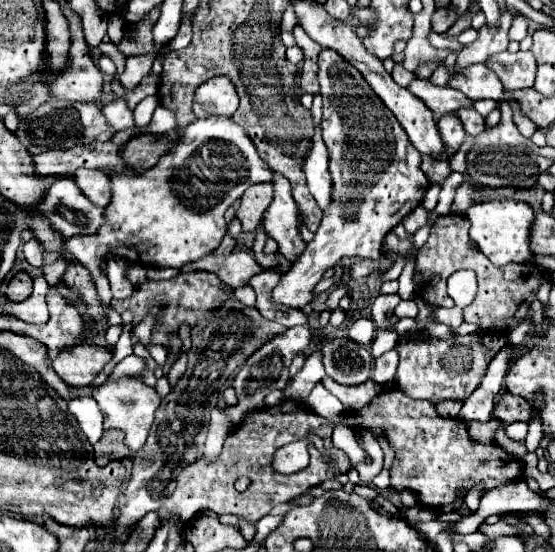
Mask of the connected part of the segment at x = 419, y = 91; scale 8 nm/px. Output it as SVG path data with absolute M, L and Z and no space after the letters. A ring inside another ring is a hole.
M413 80L409 86L409 92L415 94L417 98L421 98L435 114L451 114L459 108L473 108L475 100L467 98L463 92L455 90L455 88L441 88L441 86L435 86L431 84L429 80Z

